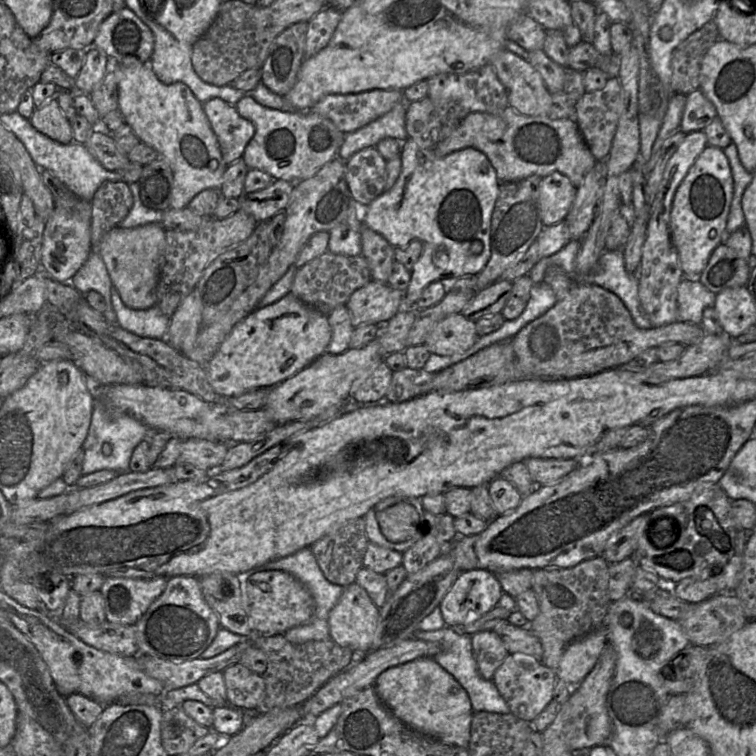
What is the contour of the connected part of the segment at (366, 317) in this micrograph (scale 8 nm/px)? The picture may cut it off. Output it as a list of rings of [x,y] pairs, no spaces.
[[[372,279],[354,291],[345,305],[355,328],[364,324],[383,325],[404,307],[404,294],[388,283]]]

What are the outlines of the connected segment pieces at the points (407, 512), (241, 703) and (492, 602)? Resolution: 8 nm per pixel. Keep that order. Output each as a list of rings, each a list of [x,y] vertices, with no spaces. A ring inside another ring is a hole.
[[[399,502],[376,512],[376,520],[383,536],[393,544],[393,550],[403,553],[419,538],[420,515],[408,502]]]
[[[240,663],[230,665],[222,674],[228,705],[255,711],[265,691],[264,679]]]
[[[484,569],[461,572],[439,608],[445,626],[461,627],[494,609],[503,594],[496,575]]]

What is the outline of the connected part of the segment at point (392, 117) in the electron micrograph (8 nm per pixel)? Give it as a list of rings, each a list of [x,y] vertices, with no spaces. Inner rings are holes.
[[[404,100],[397,103],[383,116],[358,130],[345,134],[338,157],[347,161],[353,154],[364,148],[376,147],[377,143],[384,138],[405,141],[408,138],[406,112],[407,103]]]

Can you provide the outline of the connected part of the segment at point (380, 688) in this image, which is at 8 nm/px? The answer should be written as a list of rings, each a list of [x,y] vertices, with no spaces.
[[[422,657],[382,672],[374,690],[390,713],[408,727],[443,743],[468,748],[473,709],[466,690],[433,658]]]

